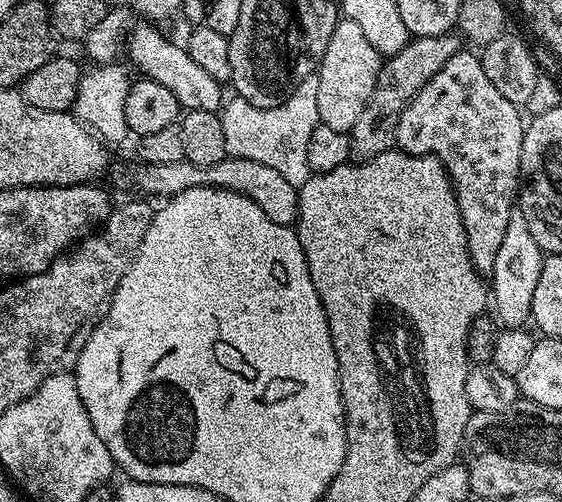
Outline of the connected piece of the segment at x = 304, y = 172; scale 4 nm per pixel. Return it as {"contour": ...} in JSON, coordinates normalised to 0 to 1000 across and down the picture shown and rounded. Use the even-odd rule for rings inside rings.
{"contour":[[[560,149],[548,153],[495,213],[461,217],[436,207],[434,215],[434,289],[407,287],[406,311],[436,313],[452,325],[473,325],[488,333],[502,357],[523,371],[548,363],[557,341],[544,317],[544,293],[552,285],[552,267],[569,247],[566,229],[566,157]]]}

